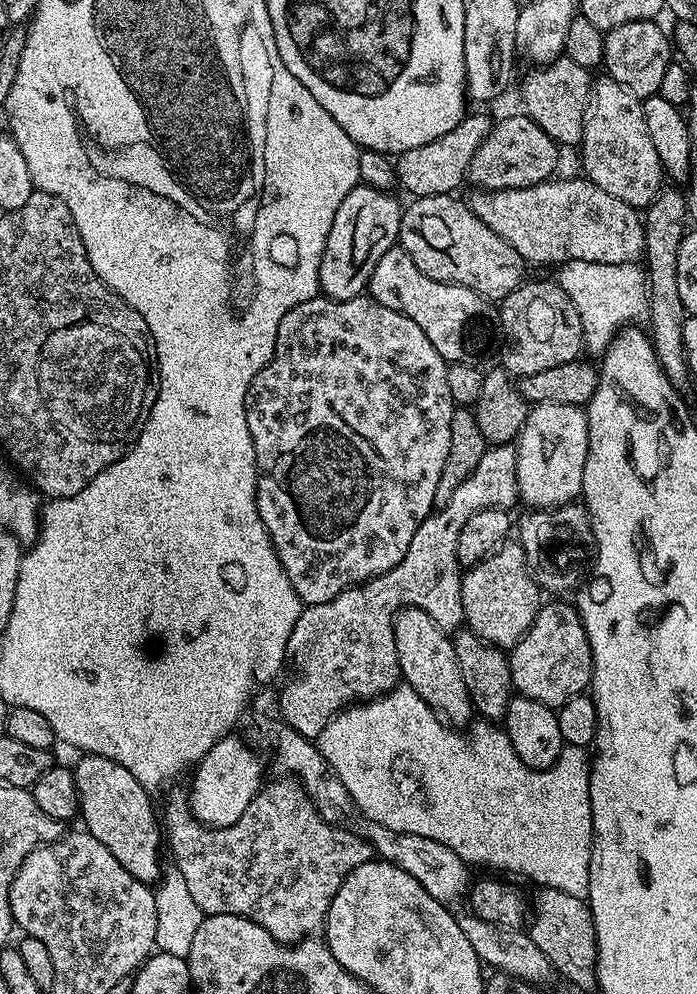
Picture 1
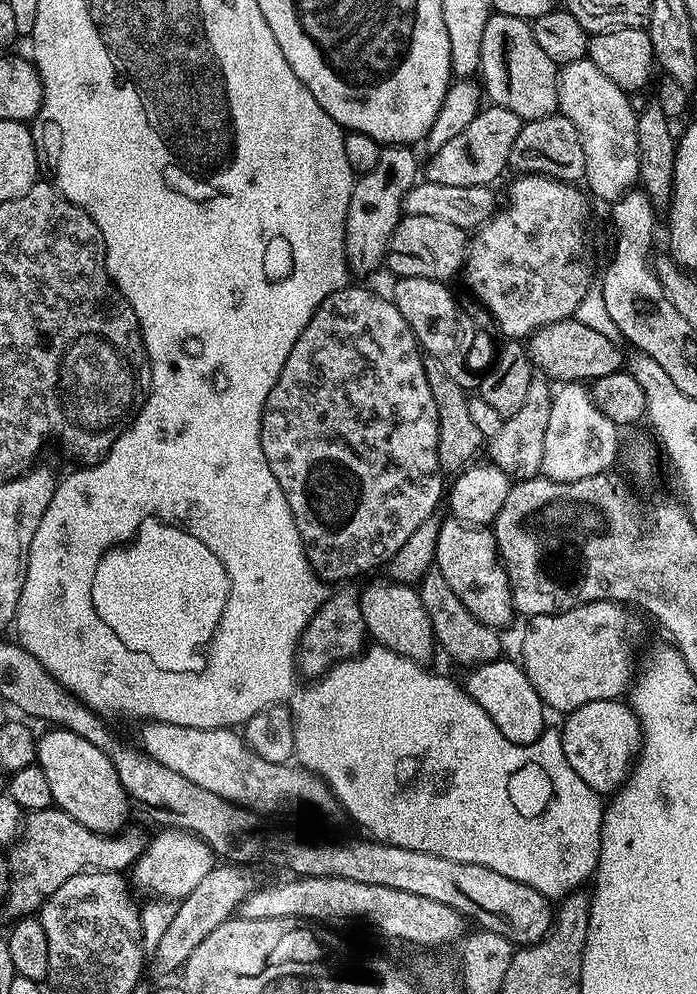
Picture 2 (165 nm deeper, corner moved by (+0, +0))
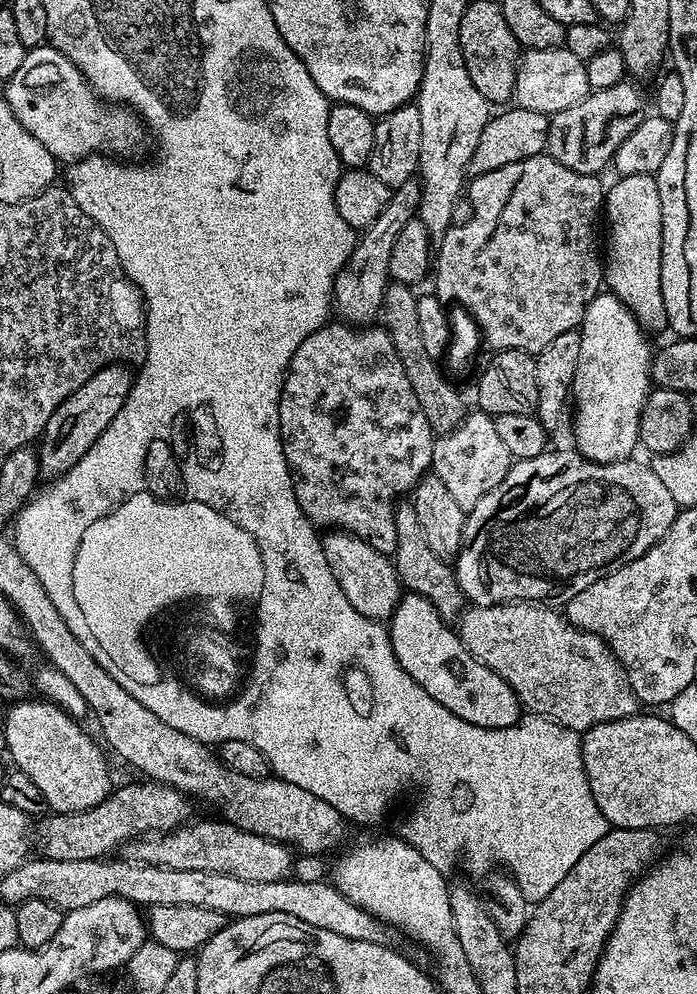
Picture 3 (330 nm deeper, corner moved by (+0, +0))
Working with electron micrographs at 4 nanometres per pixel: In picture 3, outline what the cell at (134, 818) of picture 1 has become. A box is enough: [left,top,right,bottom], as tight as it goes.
[4,699,114,812]

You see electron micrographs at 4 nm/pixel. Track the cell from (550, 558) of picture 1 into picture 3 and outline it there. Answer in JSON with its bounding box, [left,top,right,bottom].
[454,447,680,608]

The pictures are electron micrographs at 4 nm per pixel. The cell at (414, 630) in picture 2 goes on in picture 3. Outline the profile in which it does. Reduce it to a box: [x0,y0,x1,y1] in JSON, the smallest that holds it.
[320,530,402,621]

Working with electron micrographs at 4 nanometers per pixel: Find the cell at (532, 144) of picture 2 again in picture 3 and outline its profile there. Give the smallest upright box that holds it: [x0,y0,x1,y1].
[547,83,646,176]

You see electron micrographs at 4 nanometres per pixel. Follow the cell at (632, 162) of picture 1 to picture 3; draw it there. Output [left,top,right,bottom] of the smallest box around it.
[514,47,590,112]

